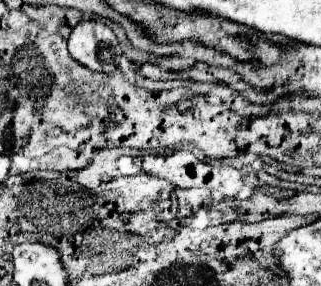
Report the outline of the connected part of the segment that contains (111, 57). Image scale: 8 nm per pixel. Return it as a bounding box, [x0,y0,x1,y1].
[67,19,121,73]

